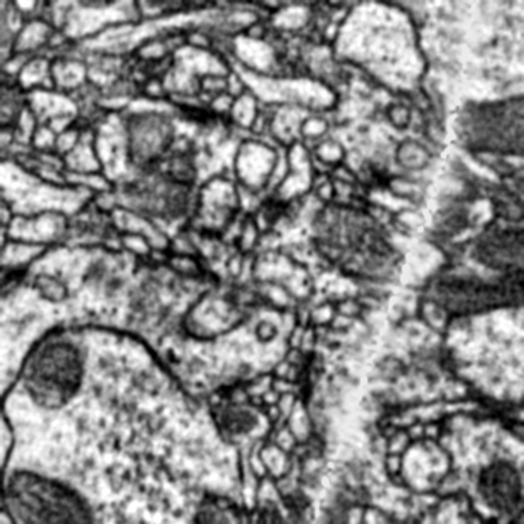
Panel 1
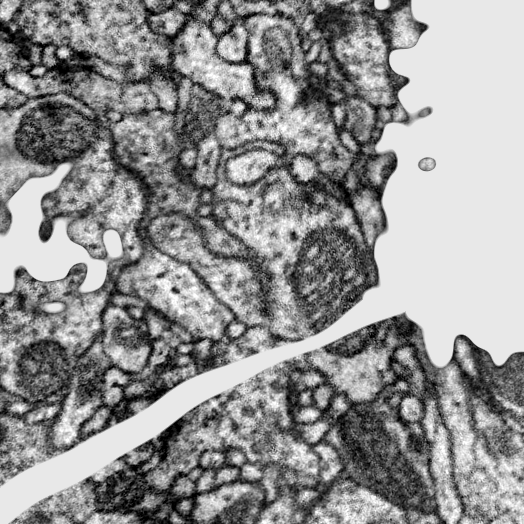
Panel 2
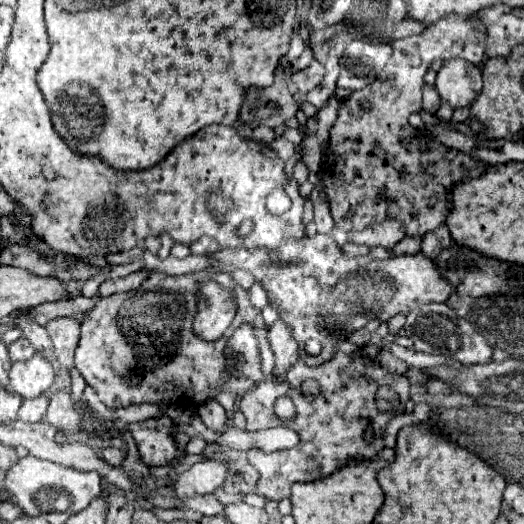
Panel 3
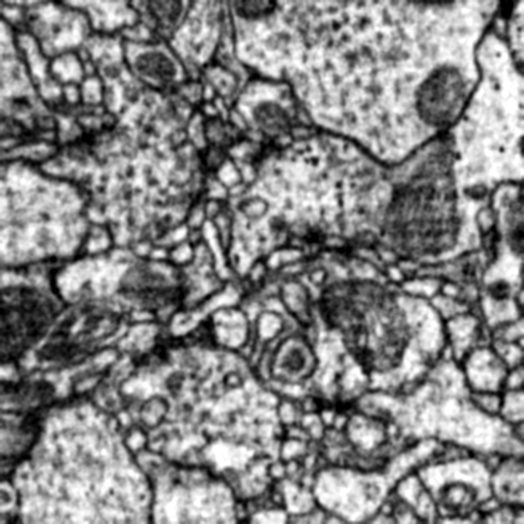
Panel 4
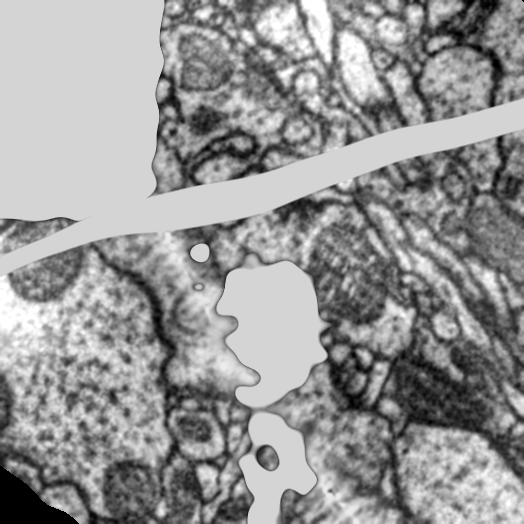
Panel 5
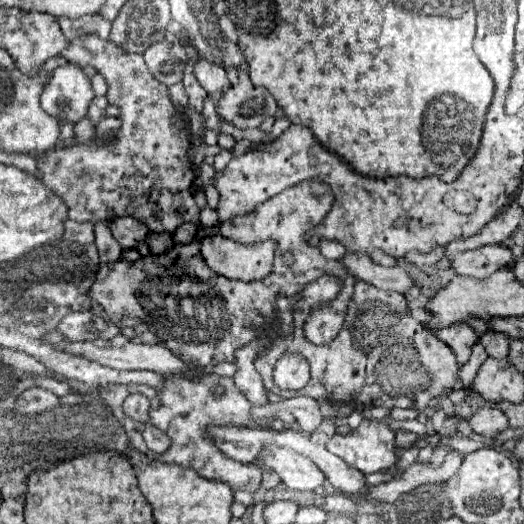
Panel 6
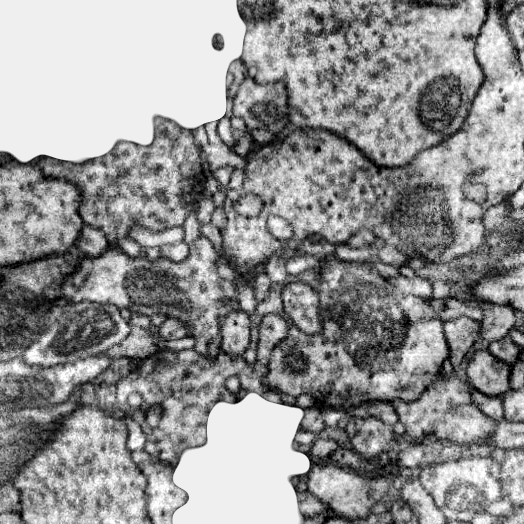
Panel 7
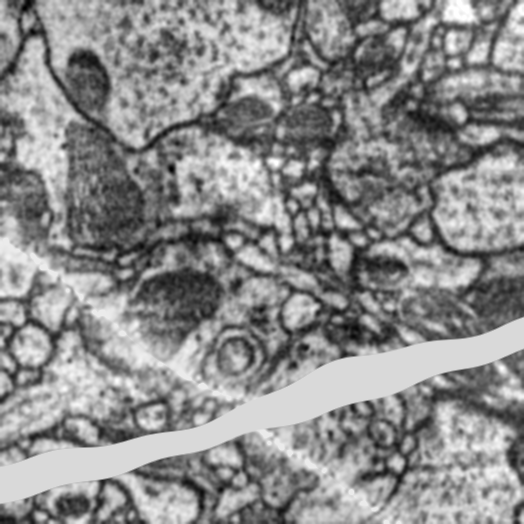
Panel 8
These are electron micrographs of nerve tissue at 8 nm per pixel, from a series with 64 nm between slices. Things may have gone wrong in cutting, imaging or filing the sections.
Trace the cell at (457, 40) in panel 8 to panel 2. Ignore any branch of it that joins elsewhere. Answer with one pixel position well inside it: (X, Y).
(226, 513)

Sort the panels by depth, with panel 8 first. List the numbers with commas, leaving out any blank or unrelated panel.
8, 4, 7, 3, 1, 6, 5, 2

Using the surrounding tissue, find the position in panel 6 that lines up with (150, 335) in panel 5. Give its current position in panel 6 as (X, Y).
(333, 149)

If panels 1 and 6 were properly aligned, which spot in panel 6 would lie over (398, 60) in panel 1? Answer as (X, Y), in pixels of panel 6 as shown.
(166, 493)

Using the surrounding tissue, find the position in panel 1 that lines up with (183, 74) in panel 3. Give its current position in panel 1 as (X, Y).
(148, 438)

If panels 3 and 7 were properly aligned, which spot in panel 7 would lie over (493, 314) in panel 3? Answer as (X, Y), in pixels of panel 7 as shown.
(30, 314)

